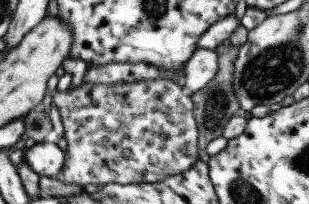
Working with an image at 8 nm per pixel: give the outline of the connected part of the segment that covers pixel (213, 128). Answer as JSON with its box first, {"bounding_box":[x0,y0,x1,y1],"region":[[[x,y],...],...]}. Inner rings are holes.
{"bounding_box":[191,85,241,162],"region":[[[233,85],[205,86],[203,90],[191,95],[194,106],[194,117],[197,121],[199,156],[205,162],[211,155],[205,151],[205,146],[211,140],[221,137],[223,128],[235,114],[241,113],[241,108]]]}

